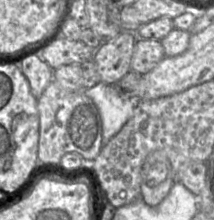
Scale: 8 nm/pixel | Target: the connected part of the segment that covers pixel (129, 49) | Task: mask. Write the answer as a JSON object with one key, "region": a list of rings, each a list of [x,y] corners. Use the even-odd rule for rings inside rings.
{"region":[[[121,31],[113,40],[102,43],[95,51],[93,60],[100,81],[115,84],[130,71],[130,62],[137,40],[135,32]]]}

